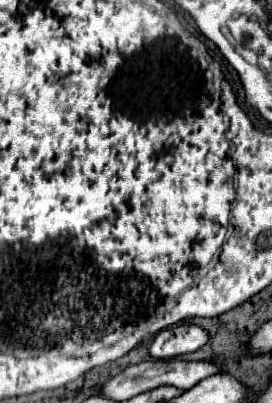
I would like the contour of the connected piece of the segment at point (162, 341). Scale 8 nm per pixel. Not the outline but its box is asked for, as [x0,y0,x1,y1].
[149,324,207,360]

